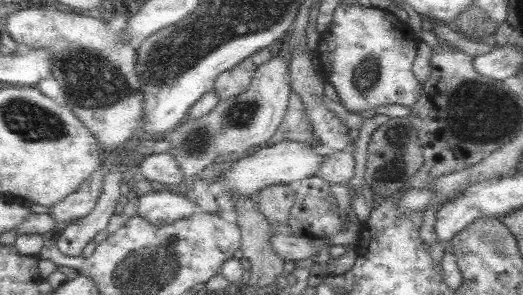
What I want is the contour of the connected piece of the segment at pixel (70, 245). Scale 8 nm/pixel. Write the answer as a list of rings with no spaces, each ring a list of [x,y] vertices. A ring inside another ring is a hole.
[[[109,171],[105,185],[103,187],[103,197],[99,201],[99,207],[87,217],[83,217],[79,223],[69,225],[59,237],[57,237],[57,247],[63,255],[69,257],[81,257],[85,249],[93,243],[93,239],[107,229],[111,215],[115,215],[115,209],[121,201],[121,183],[125,181],[127,175],[123,171]]]

